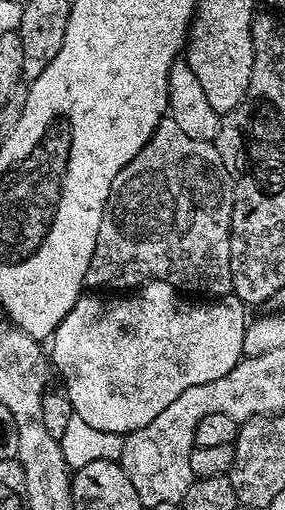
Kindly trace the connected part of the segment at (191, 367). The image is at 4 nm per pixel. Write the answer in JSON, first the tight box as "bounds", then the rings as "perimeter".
{"bounds":[49,281,249,437],"perimeter":[[[158,281],[143,284],[134,293],[119,293],[114,297],[107,297],[111,299],[98,299],[95,295],[98,294],[80,294],[73,309],[69,309],[67,316],[59,322],[59,327],[55,330],[49,343],[50,362],[53,364],[54,370],[55,367],[59,370],[59,375],[63,378],[63,386],[61,387],[71,402],[74,414],[79,415],[81,421],[93,425],[93,429],[101,429],[105,433],[117,433],[126,437],[131,431],[141,429],[141,425],[149,425],[149,421],[153,421],[153,417],[157,417],[157,413],[161,413],[161,409],[165,409],[165,405],[177,401],[177,397],[181,397],[181,393],[185,393],[185,389],[193,389],[193,385],[205,385],[205,381],[217,381],[217,377],[225,377],[225,373],[229,373],[229,369],[233,369],[238,365],[239,360],[244,358],[243,342],[245,341],[249,315],[247,315],[248,308],[240,299],[219,297],[214,301],[196,301],[172,283]]]}

